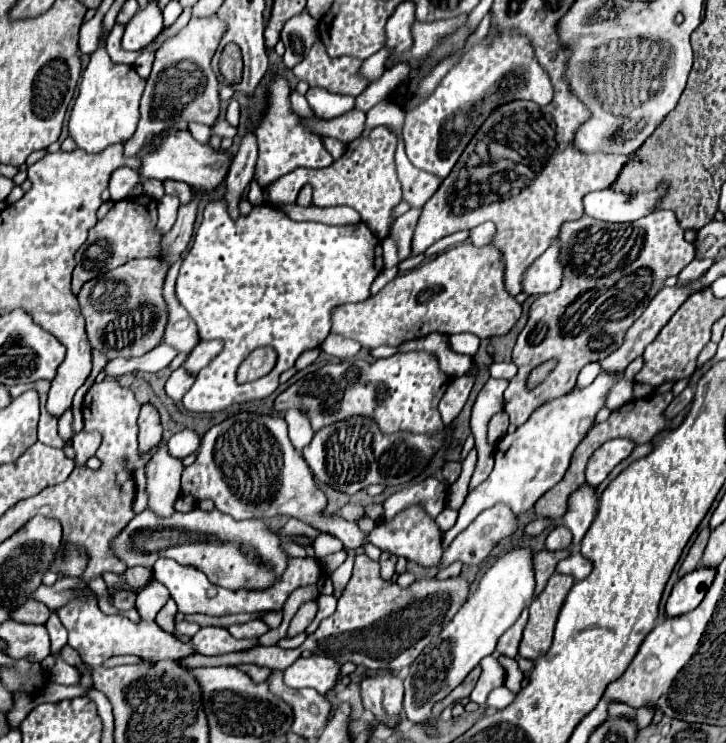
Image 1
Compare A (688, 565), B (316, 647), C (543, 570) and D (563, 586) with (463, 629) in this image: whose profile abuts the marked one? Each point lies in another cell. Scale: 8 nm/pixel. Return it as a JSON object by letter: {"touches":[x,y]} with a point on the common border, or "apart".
{"A":"apart","B":{"touches":[442,628]},"C":{"touches":[534,573]},"D":{"touches":[531,601]}}

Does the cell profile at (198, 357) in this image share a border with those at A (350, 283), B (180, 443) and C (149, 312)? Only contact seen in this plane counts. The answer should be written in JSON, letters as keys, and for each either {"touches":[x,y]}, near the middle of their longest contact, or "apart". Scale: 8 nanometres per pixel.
{"A":{"touches":[216,356]},"B":"apart","C":"apart"}

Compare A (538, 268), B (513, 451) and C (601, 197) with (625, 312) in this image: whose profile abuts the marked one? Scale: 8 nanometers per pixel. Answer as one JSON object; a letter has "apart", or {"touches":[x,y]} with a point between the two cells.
{"A":{"touches":[561,270]},"B":{"touches":[543,403]},"C":{"touches":[617,222]}}

